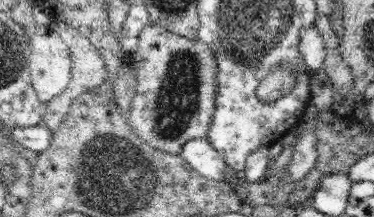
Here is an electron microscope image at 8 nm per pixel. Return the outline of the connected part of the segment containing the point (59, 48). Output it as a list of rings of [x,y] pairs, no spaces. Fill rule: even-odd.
[[[37,25],[30,37],[31,82],[42,103],[62,93],[70,81],[70,50],[51,25]]]

